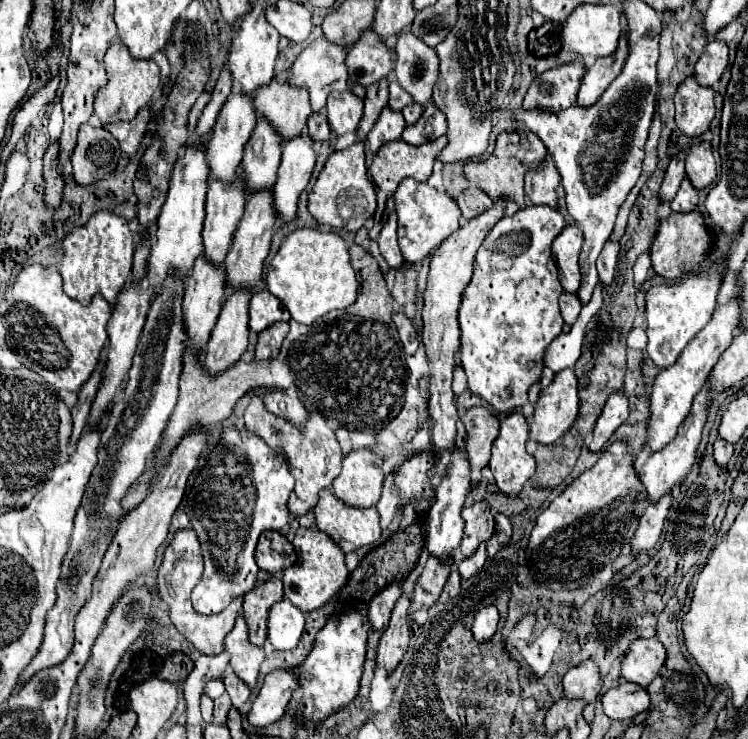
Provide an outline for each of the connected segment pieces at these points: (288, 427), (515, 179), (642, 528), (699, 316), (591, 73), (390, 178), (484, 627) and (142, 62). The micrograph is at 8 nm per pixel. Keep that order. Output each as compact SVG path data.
M255 395L249 403L249 407L245 409L245 427L255 433L257 437L261 437L273 451L285 455L285 461L289 465L291 475L295 477L295 487L289 495L289 513L293 517L301 517L307 511L311 511L317 503L319 491L323 487L329 487L333 483L333 479L339 475L341 471L341 447L335 439L333 429L327 427L325 417L319 413L309 413L309 421L303 429L291 425L289 421L269 413L265 409L265 403L259 395Z
M519 131L519 143L513 145L509 141L509 133L501 133L497 137L497 147L493 151L493 155L485 161L479 161L479 163L467 163L465 165L465 177L475 185L479 187L481 191L485 191L493 201L499 201L499 199L507 199L507 201L513 201L517 203L519 207L525 207L525 193L523 193L523 177L529 169L539 169L541 163L547 159L549 151L547 147L543 147L541 139L531 133L531 131Z
M665 495L657 505L649 505L643 517L639 519L637 533L631 541L631 553L639 555L641 551L649 551L655 547L655 543L661 537L663 521L667 517L667 509L671 505L671 495Z
M711 261L707 269L701 273L689 273L679 281L653 285L647 291L647 353L659 369L673 365L685 349L685 345L705 327L705 323L709 323L715 311L715 299L721 287L721 279L723 265L719 261Z
M623 31L615 55L601 57L587 69L581 81L577 103L583 107L595 103L603 95L603 91L611 85L611 81L619 75L619 71L627 61L627 55L629 55L629 43L627 43L627 31Z
M443 135L443 137L435 139L435 141L425 143L425 145L419 145L419 147L409 145L409 143L403 143L403 141L393 141L393 143L387 143L385 147L379 149L379 153L377 153L375 159L373 159L373 165L371 165L369 171L367 171L369 177L373 179L375 187L377 187L375 225L369 229L369 237L371 237L371 239L377 239L377 237L379 237L379 231L381 231L383 221L385 221L385 211L391 209L391 207L387 207L387 201L393 197L397 185L399 185L403 179L407 179L407 177L411 177L411 179L415 179L415 181L427 181L429 175L431 175L431 171L433 171L433 161L435 161L437 153L439 153L445 145L447 145L447 137Z
M489 605L485 609L481 609L477 615L475 615L475 621L473 621L473 637L483 643L483 641L489 641L495 631L497 631L497 621L499 621L499 613L497 613L497 607Z
M113 41L105 55L105 69L107 69L109 83L103 91L99 91L99 95L95 95L95 119L101 125L133 121L139 109L149 105L153 93L161 87L159 67L151 59L131 59L127 47L123 47L121 41Z

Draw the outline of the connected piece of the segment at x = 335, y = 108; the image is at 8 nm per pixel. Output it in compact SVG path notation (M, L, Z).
M331 93L327 99L327 121L335 135L355 133L363 115L363 101L353 93Z

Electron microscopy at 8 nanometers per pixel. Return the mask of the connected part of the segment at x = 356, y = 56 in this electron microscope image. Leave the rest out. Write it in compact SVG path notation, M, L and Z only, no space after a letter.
M367 29L361 39L349 47L345 65L351 83L369 87L389 75L391 51L385 43L379 43L379 37L371 29Z

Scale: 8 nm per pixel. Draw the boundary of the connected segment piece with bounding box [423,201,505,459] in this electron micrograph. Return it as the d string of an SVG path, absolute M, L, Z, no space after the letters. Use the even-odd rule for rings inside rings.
M505 201L495 203L489 211L481 213L479 217L467 221L459 231L449 235L433 253L431 269L427 277L427 291L425 291L425 307L423 307L423 347L427 351L429 367L431 367L431 387L429 387L429 419L431 419L431 443L437 453L437 459L443 451L453 451L457 445L457 407L455 407L455 393L451 389L453 369L455 369L455 351L459 349L459 321L457 309L463 287L467 287L473 275L473 261L479 245L483 243L489 229L503 217Z

